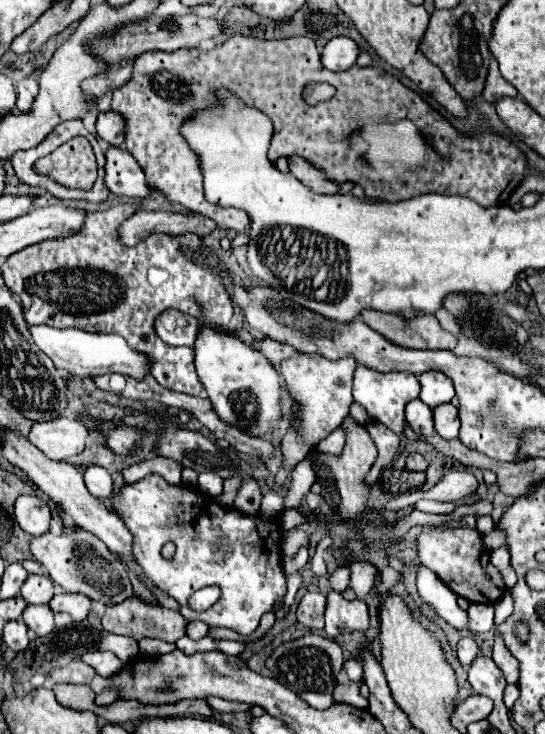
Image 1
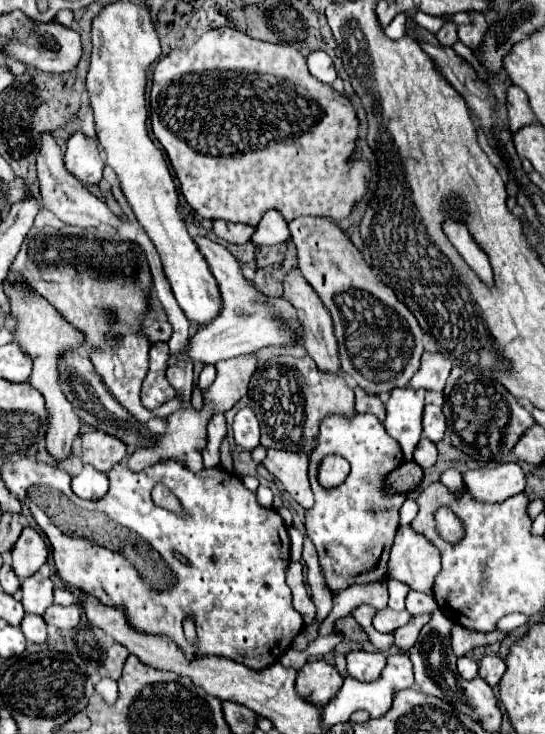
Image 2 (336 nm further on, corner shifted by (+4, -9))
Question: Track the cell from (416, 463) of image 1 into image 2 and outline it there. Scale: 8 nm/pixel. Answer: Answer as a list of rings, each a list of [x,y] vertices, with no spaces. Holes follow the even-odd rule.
[[[421,438],[421,442],[419,442],[417,448],[415,448],[413,460],[415,460],[423,470],[425,470],[425,468],[431,468],[431,466],[435,464],[435,460],[437,460],[437,448],[435,448],[435,444],[433,444],[431,440],[427,440],[427,438]]]

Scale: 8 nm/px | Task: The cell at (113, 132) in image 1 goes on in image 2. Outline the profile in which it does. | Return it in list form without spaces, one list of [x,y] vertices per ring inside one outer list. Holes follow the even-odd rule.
[[[81,130],[75,132],[67,142],[65,166],[81,182],[97,184],[103,176],[103,166],[105,166],[99,144],[89,136],[85,136]]]

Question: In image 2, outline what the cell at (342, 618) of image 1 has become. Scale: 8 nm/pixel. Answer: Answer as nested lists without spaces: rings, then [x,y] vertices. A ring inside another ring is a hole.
[[[351,650],[347,654],[347,672],[357,680],[375,680],[385,666],[383,652],[365,652]]]

